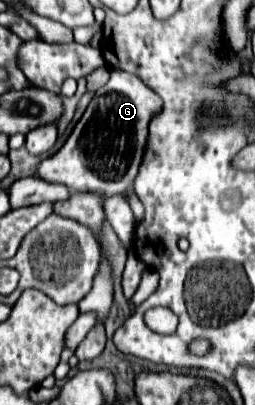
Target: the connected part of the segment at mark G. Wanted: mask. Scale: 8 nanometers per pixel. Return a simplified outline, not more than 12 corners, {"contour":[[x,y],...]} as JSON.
{"contour":[[110,68],[36,176],[70,192],[132,194],[160,96]]}

